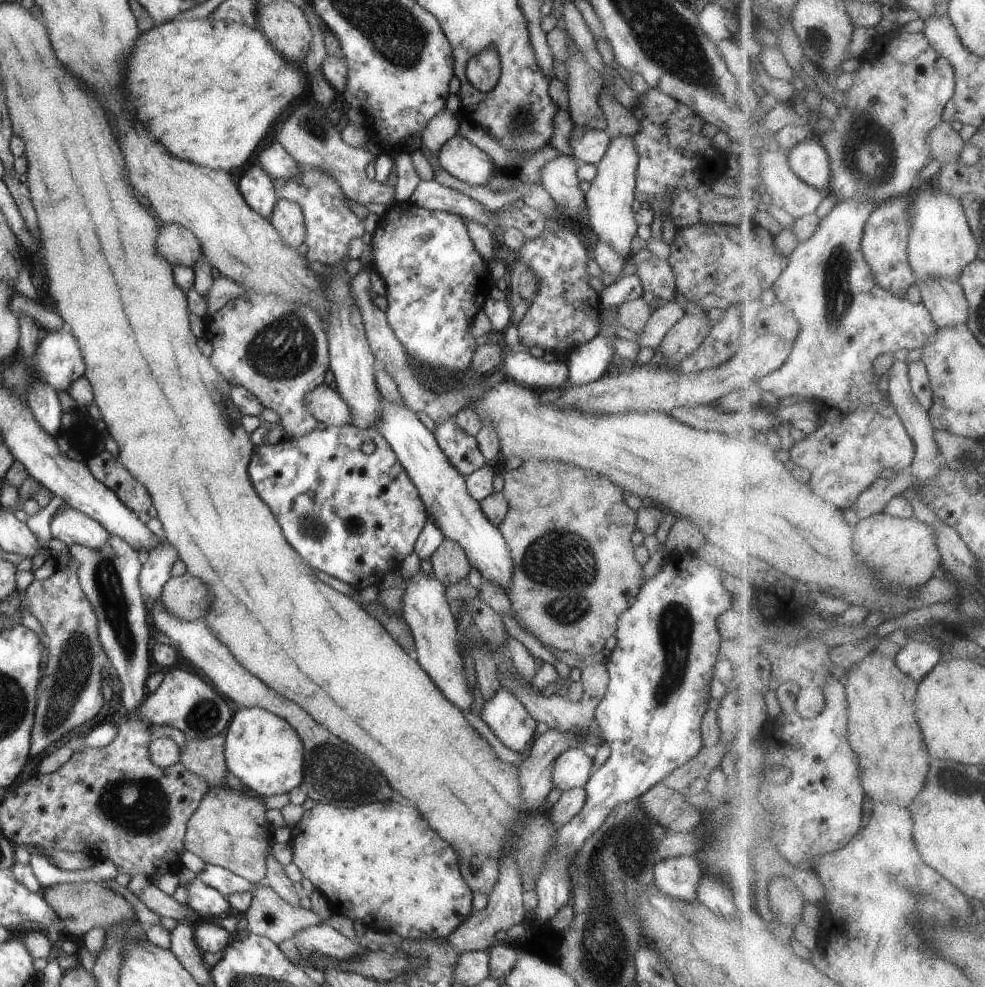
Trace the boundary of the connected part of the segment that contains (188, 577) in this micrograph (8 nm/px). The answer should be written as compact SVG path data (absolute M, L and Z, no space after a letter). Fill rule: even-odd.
M188 572L180 577L170 577L162 587L159 600L171 615L188 622L203 619L212 602L205 582Z

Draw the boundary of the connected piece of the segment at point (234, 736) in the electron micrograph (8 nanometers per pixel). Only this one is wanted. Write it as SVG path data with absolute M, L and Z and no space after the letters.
M239 708L233 713L225 732L223 751L227 770L264 799L289 793L304 780L305 750L300 735L282 717L263 708Z

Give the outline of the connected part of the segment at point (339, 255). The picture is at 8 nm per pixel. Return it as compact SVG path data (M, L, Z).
M297 163L301 176L275 179L274 186L278 188L282 199L295 202L302 209L306 236L303 253L310 263L322 262L328 266L337 267L348 257L348 244L354 238L361 238L365 231L360 228L356 214L347 205L347 196L339 182L322 168Z

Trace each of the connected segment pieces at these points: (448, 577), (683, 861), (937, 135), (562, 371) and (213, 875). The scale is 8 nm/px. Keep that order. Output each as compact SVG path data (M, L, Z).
M446 538L434 551L430 562L433 566L433 576L445 587L468 578L473 567L462 547Z
M695 855L660 859L653 866L654 883L660 890L685 901L696 901L702 872L701 862Z
M944 122L929 134L929 143L933 148L933 158L940 163L957 163L962 150L966 148L966 139L961 131L956 132L952 123Z
M509 349L502 368L509 380L541 392L564 387L569 382L567 363L560 360L546 362L534 357L528 350Z
M207 864L202 871L197 872L196 878L225 896L243 892L252 894L256 890L255 884L218 865Z

